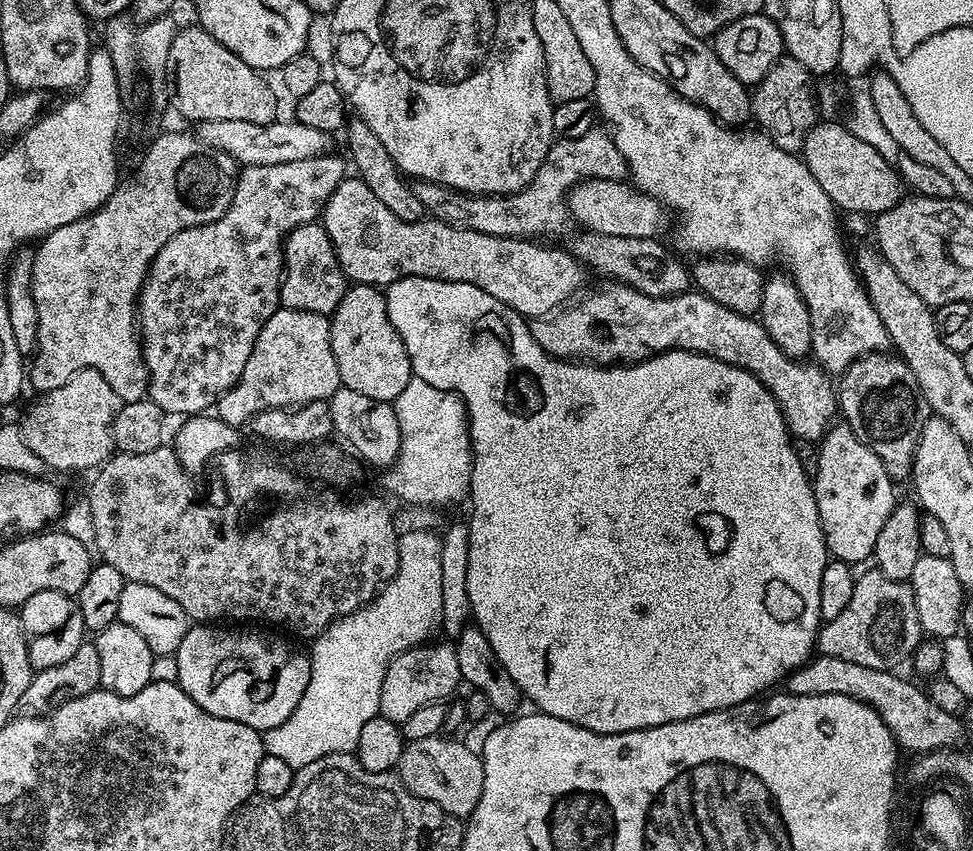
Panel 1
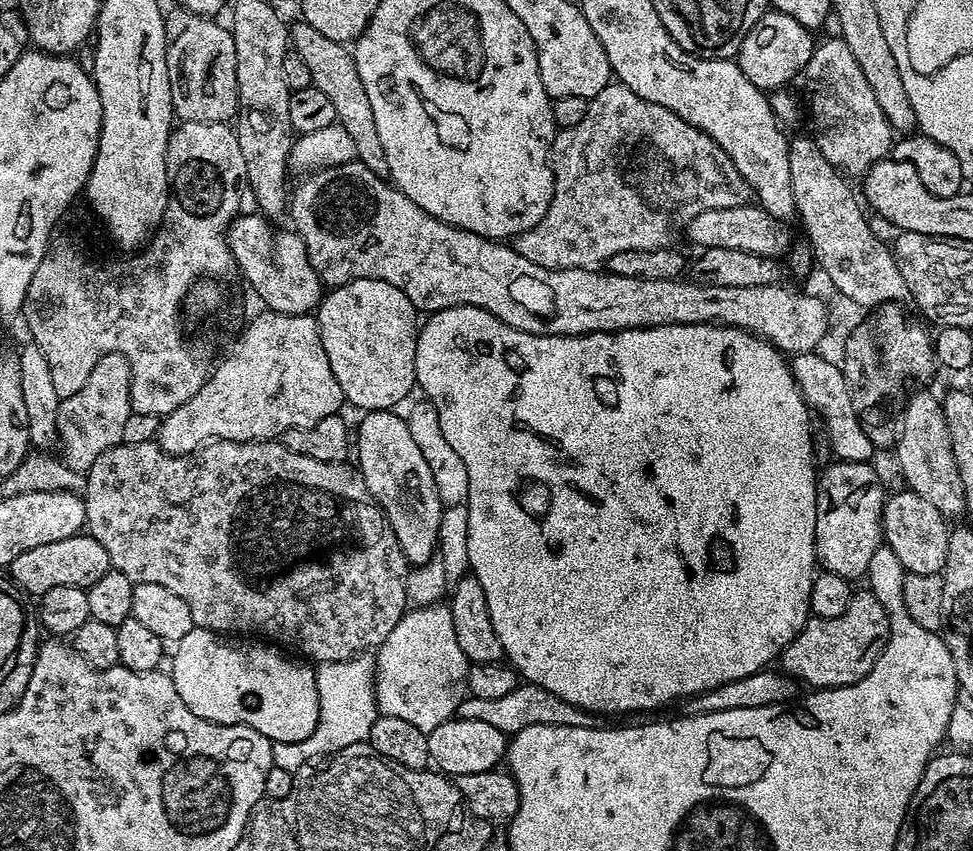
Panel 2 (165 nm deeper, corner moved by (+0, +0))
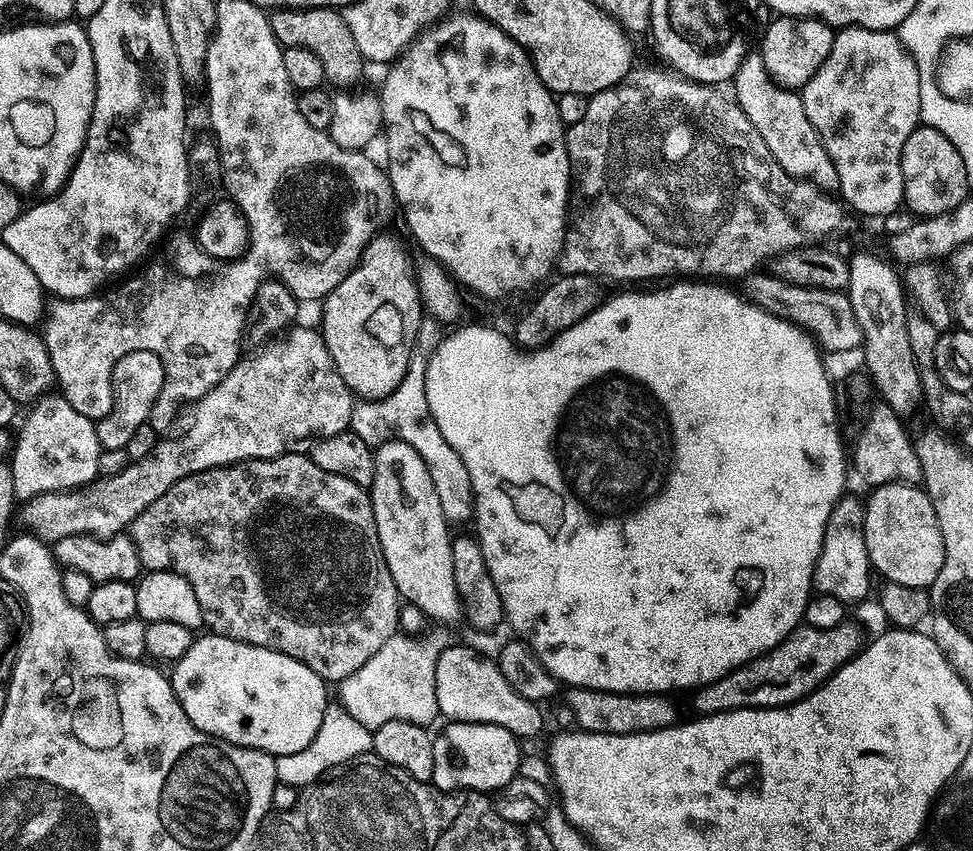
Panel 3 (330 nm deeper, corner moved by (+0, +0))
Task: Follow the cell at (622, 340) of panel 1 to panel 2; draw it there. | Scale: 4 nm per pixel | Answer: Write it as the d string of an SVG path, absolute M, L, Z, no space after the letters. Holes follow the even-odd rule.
M817 352L797 353L790 362L792 374L809 407L822 415L831 437L835 457L845 463L867 463L876 449L860 424L859 411L848 380L837 363L824 360Z

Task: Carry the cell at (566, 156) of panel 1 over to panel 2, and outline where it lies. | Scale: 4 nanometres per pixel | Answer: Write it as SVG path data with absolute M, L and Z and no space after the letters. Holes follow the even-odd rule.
M609 82L605 88L598 93L597 96L592 97L588 101L588 109L586 110L586 118L582 118L582 122L578 122L578 126L570 126L569 128L561 128L556 133L556 139L552 142L552 177L554 178L554 190L552 191L552 201L550 206L546 210L546 214L540 222L530 230L526 230L520 236L515 237L514 247L518 254L522 254L522 258L530 258L530 262L538 262L540 266L546 266L547 268L592 268L593 266L603 265L614 254L622 254L623 252L629 252L630 250L654 250L655 248L667 248L673 243L672 240L676 236L676 227L687 225L688 221L694 219L700 212L706 210L714 210L715 208L738 208L741 204L745 203L746 196L744 196L744 188L746 192L746 184L742 179L739 172L736 171L735 164L732 163L731 158L726 155L724 151L717 144L711 140L705 132L700 129L690 126L685 122L678 114L671 112L666 106L658 106L654 102L649 100L643 100L638 94L634 94L634 90L630 90L625 84L619 82Z

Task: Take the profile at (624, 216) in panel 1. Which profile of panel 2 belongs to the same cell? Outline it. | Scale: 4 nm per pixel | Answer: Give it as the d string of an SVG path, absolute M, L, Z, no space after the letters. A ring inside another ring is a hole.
M745 202L738 208L715 208L698 213L686 225L689 238L701 244L704 250L712 247L737 248L758 256L780 258L784 251L787 253L793 247L792 236L787 228L789 225L777 222L766 209L751 203Z

